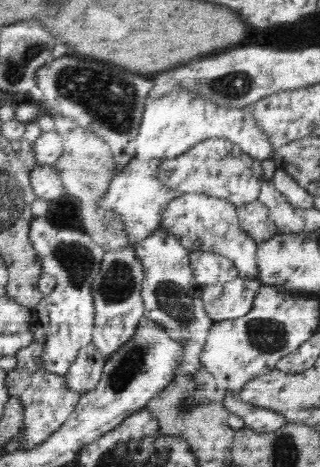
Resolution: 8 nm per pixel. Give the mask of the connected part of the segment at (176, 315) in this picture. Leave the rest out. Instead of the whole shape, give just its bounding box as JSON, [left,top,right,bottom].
[135,229,213,372]

